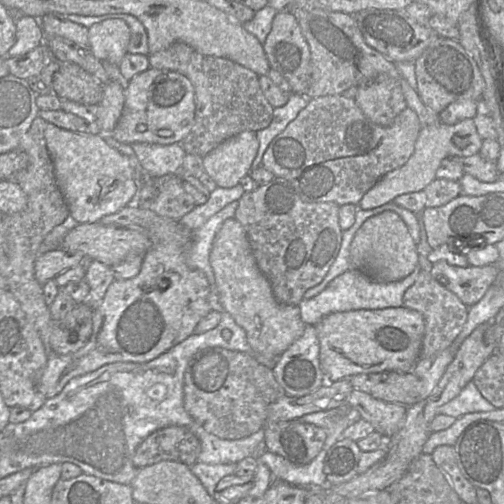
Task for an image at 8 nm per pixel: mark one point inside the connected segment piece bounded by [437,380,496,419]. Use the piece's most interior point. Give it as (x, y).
(469, 400)

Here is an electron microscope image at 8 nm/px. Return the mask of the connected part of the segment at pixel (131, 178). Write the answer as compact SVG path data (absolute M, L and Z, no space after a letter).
M48 123L45 130L48 151L55 167L57 183L70 215L78 223L94 223L139 202L136 172L130 159L109 146L102 135L72 132Z

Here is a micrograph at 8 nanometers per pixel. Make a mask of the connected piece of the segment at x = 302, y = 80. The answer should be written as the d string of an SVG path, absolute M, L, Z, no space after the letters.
M276 13L262 46L270 69L279 72L288 81L292 93L306 95L311 84L310 48L295 16L292 13Z

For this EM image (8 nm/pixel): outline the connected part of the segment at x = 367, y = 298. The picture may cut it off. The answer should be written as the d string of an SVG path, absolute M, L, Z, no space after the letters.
M421 213L416 215L418 215L420 235L420 240L417 245L418 262L414 270L408 276L394 282L379 283L370 279L359 270L350 269L334 278L322 292L313 298L301 300L298 306L302 321L306 325L315 325L325 316L335 312L403 306L403 296L405 291L416 281L421 270L430 272L433 266L433 264L428 260L428 255L433 248L431 248L427 242L427 235Z

